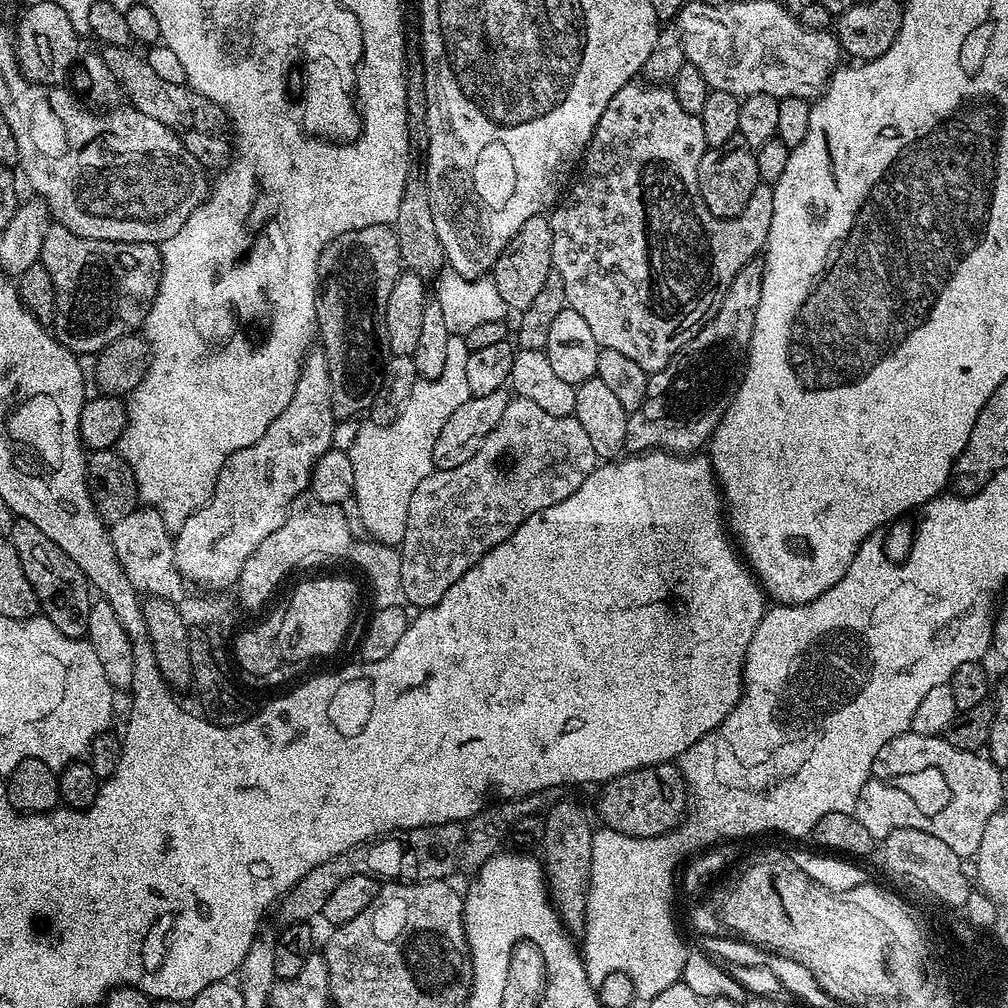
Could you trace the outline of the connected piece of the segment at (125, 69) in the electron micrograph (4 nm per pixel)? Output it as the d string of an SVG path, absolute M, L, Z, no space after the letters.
M107 46L103 49L102 59L104 64L114 74L121 93L128 96L127 103L137 108L146 118L154 118L162 122L166 127L185 132L211 132L213 134L221 131L220 127L226 124L223 111L210 98L198 94L189 88L187 83L175 84L174 82L162 82L154 70L150 70L147 59L143 55L135 56L131 47L119 48L118 46Z

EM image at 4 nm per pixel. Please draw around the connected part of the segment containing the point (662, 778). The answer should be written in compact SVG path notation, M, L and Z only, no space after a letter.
M675 763L658 764L650 768L635 768L607 781L599 789L596 808L607 827L627 836L662 836L685 819L690 797Z

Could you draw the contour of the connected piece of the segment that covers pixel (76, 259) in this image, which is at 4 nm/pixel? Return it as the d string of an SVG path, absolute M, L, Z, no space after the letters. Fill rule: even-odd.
M49 223L40 263L46 266L56 291L56 339L77 354L99 354L110 342L139 333L158 294L163 261L157 245L82 238L61 224Z

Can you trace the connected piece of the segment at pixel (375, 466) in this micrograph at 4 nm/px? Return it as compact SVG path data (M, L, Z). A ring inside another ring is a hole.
M449 335L446 342L446 366L433 380L417 379L406 406L390 422L390 426L374 426L370 422L356 432L352 445L346 448L354 466L352 496L357 502L365 533L373 541L398 546L406 538L406 518L410 510L410 494L434 471L434 442L446 426L446 418L473 395L466 383L466 358L469 351L464 337Z

